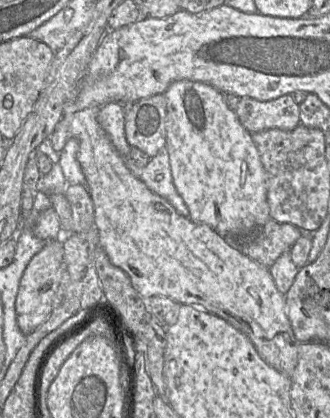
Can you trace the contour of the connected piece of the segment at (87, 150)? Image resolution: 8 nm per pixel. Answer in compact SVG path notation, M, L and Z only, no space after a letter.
M99 108L77 111L72 117L70 132L71 138L79 142L76 158L93 201L99 242L111 263L129 276L132 286L144 299L168 297L181 305L199 307L226 320L249 338L268 365L290 378L297 366L300 342L293 334L286 313L285 296L276 288L269 268L250 259L210 226L179 214L166 199L153 193L135 177L99 125L98 111Z

